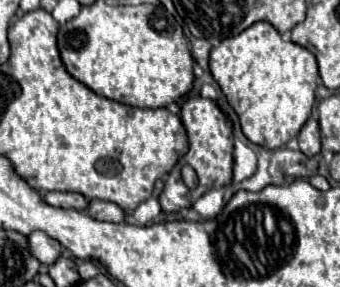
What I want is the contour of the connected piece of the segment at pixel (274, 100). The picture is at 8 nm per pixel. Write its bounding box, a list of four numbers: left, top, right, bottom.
[209,22,319,148]

